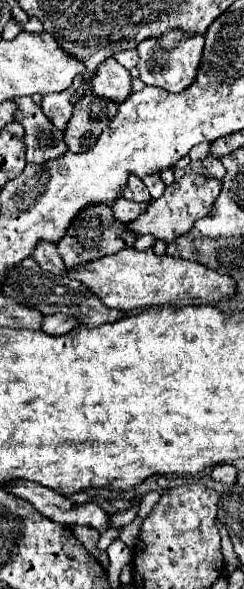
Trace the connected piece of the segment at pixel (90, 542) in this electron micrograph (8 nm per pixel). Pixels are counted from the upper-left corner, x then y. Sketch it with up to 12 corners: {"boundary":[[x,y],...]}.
{"boundary":[[67,526],[85,550],[107,570],[109,556],[97,548],[91,526]]}

